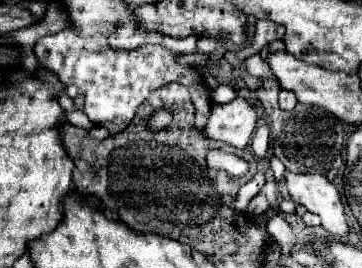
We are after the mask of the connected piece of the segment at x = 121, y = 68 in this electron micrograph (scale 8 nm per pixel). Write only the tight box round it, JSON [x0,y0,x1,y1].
[34,29,212,135]

